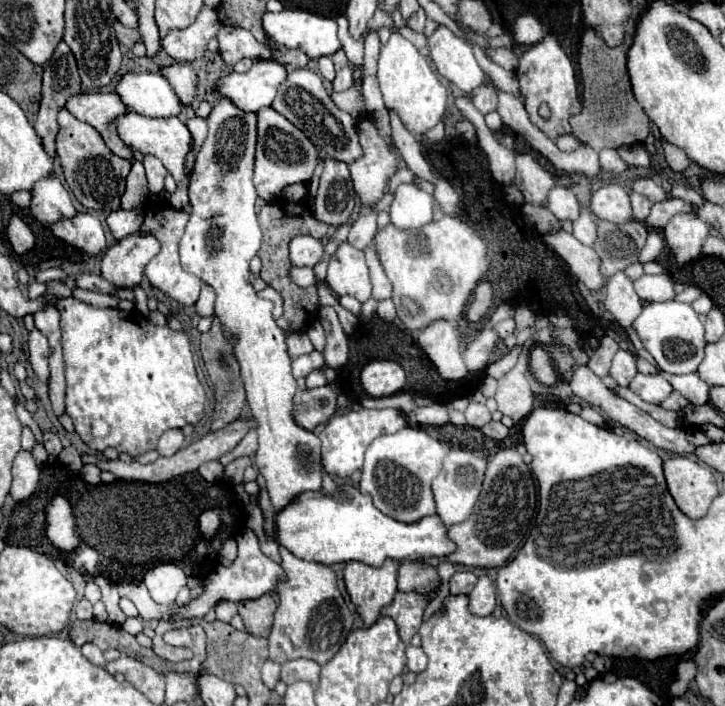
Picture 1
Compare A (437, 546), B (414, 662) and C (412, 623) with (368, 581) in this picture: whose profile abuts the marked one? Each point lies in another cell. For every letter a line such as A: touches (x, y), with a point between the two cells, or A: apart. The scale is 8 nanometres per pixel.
A: touches (372, 565)
B: apart
C: touches (388, 604)

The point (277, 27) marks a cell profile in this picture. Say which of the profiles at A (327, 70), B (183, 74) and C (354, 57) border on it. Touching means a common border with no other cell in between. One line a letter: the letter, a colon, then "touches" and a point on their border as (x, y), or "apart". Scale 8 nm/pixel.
A: touches (323, 55)
B: apart
C: touches (337, 34)

